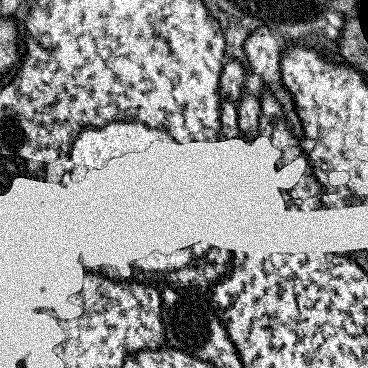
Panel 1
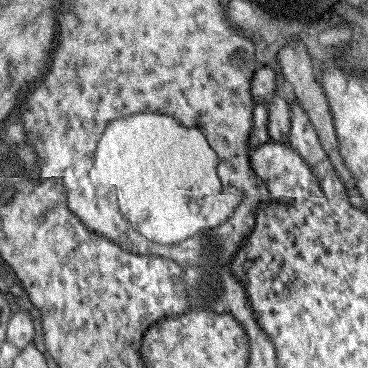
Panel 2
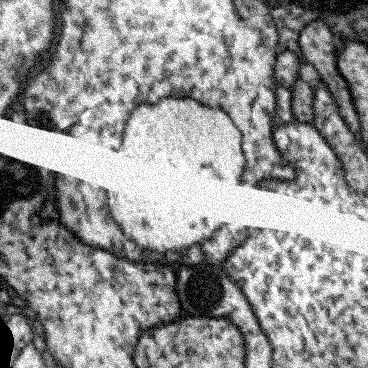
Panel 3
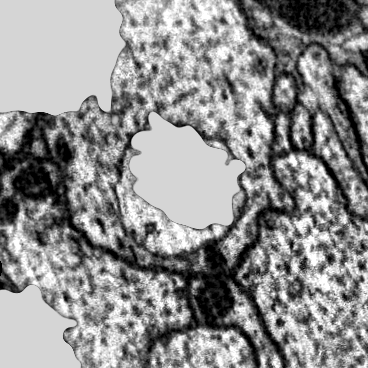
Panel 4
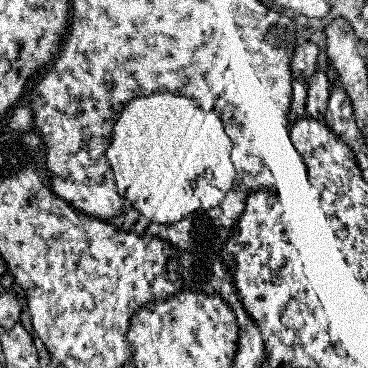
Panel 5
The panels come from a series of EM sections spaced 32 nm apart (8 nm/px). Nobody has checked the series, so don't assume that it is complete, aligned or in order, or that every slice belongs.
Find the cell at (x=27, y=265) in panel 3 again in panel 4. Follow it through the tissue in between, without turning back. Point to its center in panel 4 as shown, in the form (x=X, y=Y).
(x=102, y=314)

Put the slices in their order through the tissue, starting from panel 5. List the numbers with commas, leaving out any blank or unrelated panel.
5, 2, 4, 3, 1

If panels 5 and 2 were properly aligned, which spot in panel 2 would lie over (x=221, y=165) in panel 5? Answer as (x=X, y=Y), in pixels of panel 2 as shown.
(x=209, y=180)

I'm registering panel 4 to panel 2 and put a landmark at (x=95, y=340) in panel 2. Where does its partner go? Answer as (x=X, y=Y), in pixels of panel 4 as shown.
(x=103, y=355)

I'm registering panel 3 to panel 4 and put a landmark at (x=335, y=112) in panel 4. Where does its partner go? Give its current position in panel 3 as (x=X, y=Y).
(x=338, y=90)

